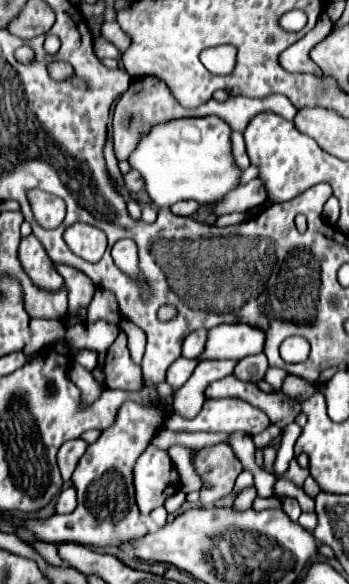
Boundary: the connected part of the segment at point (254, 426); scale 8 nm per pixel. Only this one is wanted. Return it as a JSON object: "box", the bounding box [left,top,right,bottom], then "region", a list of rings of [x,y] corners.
{"box":[166,399,270,435],"region":[[[208,399],[208,413],[194,419],[166,419],[170,431],[206,431],[206,433],[232,433],[244,431],[248,435],[262,433],[270,425],[268,415],[242,401],[242,399]]]}

